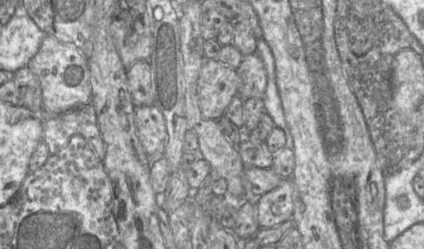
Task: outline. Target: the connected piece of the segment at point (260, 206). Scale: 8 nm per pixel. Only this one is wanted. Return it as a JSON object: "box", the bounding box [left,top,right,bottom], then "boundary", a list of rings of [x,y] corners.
{"box":[254,178,293,228],"boundary":[[[283,178],[275,189],[254,199],[260,228],[270,228],[292,218],[293,193],[291,178]]]}

